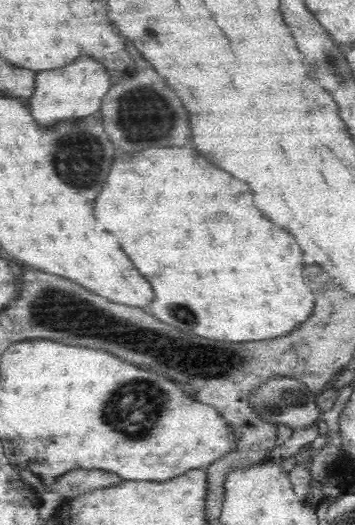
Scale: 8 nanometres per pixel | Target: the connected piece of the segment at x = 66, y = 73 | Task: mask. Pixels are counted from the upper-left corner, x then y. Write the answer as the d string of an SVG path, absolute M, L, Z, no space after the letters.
M76 61L76 65L68 65L68 69L56 69L48 73L42 71L35 75L35 88L26 106L44 131L62 121L85 119L94 113L100 113L102 98L111 86L105 69L100 69L100 65L94 61Z

